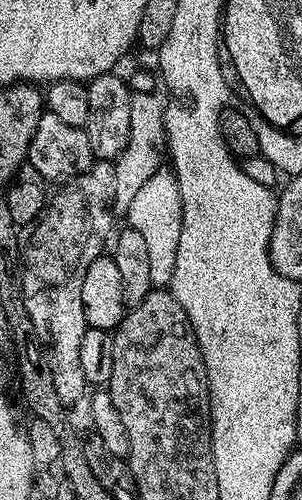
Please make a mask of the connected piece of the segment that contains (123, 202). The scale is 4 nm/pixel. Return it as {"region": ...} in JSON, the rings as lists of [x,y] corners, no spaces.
{"region":[[[133,92],[130,95],[130,133],[128,142],[113,164],[116,184],[113,211],[116,215],[123,216],[128,213],[136,191],[164,163],[168,147],[165,126],[165,110],[167,106],[158,96],[159,94],[155,92]]]}

